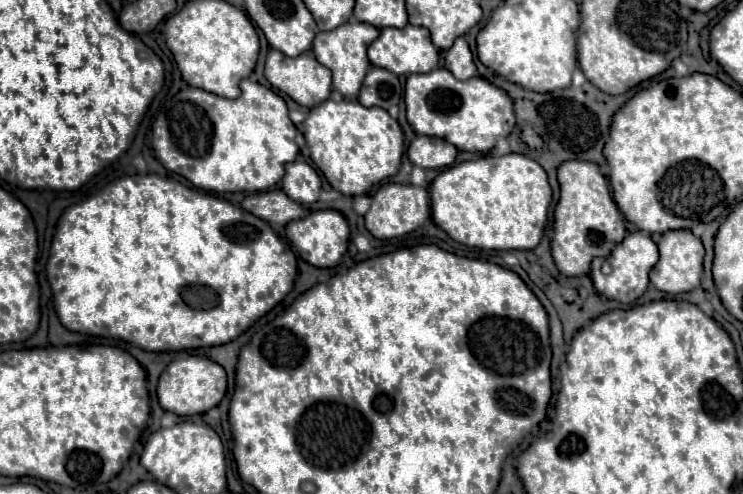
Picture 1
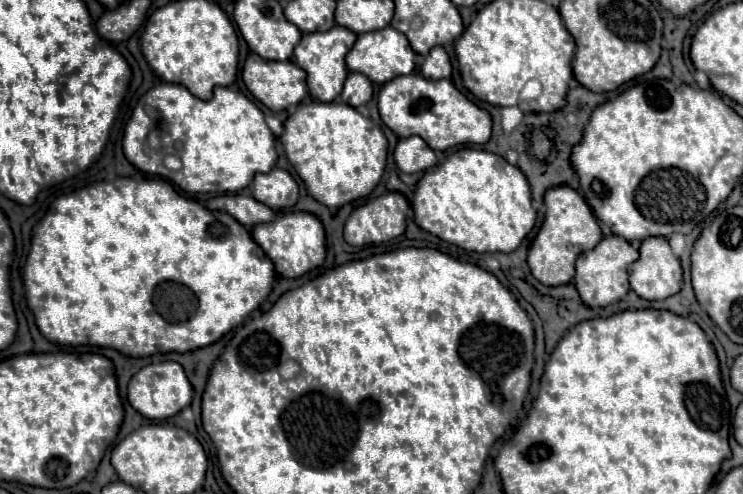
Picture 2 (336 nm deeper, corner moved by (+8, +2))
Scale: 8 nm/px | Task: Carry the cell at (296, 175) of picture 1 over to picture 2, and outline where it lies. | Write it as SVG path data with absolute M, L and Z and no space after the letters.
M273 168L263 176L255 176L253 196L273 210L291 208L299 198L299 186L287 170Z

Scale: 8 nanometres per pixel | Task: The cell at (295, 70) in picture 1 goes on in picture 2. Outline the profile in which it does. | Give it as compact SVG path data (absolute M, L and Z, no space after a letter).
M249 54L243 66L243 82L249 88L249 92L273 112L287 110L289 106L299 104L307 96L307 74L291 60L275 62L265 60L259 54Z

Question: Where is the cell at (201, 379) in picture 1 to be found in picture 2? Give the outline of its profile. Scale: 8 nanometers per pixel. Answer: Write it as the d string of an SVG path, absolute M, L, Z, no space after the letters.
M159 362L159 364L143 366L131 378L129 390L127 390L129 404L149 420L163 420L163 418L179 414L185 406L191 404L191 396L193 396L193 388L179 362Z

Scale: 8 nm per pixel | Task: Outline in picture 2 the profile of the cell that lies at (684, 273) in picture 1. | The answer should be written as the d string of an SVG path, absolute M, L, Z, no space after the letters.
M651 236L643 240L641 258L629 268L631 288L645 300L665 300L679 294L683 270L667 238Z

